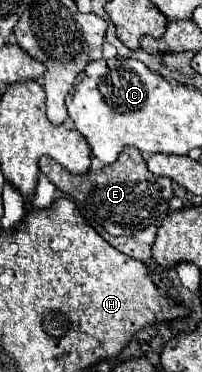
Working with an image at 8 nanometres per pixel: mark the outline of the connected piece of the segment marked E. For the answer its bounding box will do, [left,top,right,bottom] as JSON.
[38,146,172,236]

